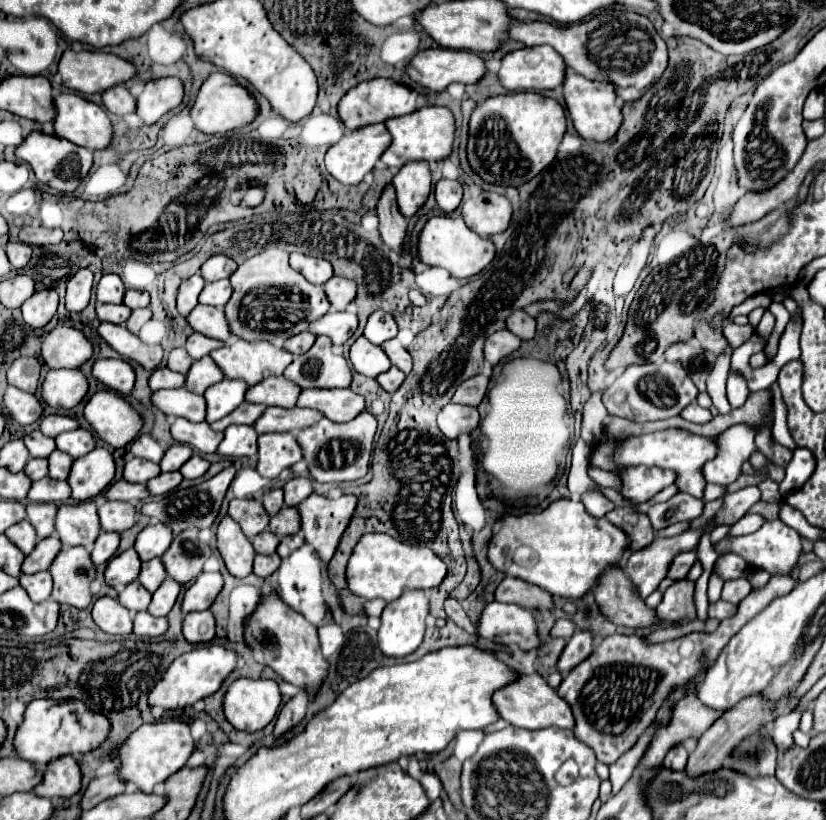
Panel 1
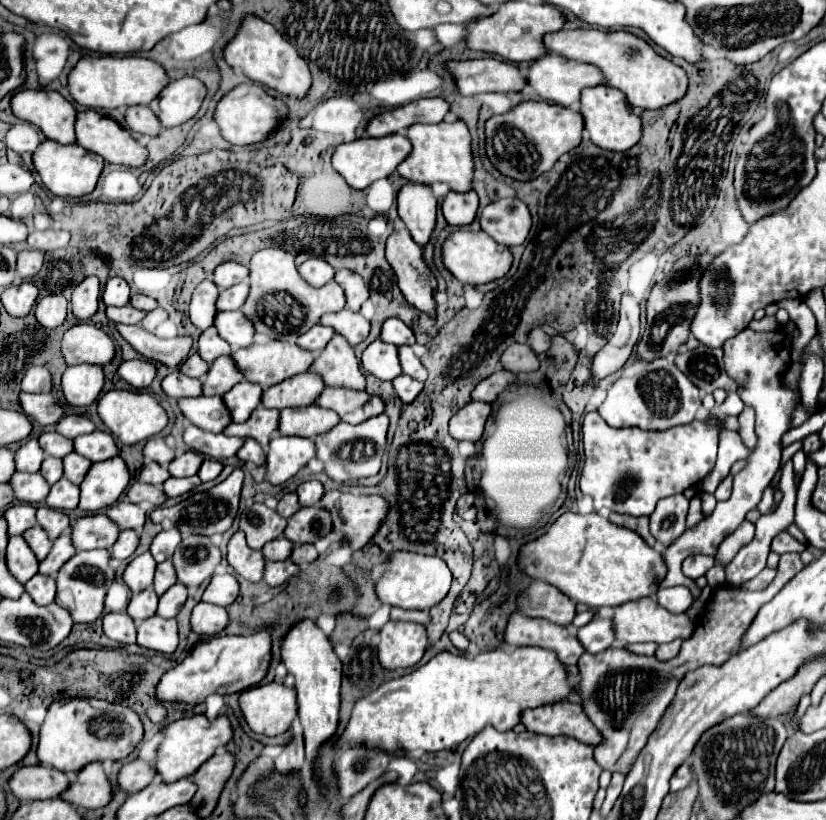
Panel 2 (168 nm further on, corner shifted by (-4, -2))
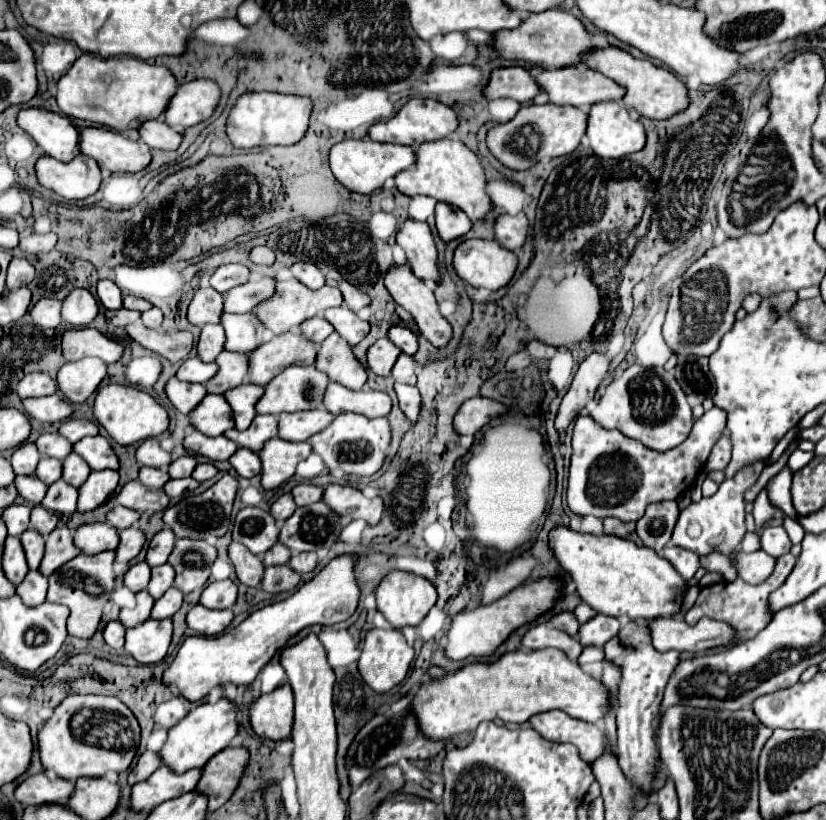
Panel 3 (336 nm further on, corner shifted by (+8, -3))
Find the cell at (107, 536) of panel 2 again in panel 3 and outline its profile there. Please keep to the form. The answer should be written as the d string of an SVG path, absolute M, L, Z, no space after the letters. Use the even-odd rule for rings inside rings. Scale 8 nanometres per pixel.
M86 523L74 531L74 543L86 555L118 547L118 531L108 523Z

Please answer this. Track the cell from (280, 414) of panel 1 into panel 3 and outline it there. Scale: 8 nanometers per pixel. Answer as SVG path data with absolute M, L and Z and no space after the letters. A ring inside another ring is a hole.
M312 409L300 413L278 415L278 437L286 441L308 441L312 435L332 423L334 415L326 409Z

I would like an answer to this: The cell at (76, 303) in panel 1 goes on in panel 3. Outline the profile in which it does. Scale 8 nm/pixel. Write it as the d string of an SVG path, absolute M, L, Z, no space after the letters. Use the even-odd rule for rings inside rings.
M74 289L62 301L62 319L74 327L86 327L98 313L98 303L86 289Z

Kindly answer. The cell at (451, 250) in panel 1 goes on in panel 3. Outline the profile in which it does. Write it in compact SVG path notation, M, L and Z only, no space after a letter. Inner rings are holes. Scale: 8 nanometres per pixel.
M468 239L454 249L452 267L472 287L496 291L510 283L518 259L512 251L488 239Z

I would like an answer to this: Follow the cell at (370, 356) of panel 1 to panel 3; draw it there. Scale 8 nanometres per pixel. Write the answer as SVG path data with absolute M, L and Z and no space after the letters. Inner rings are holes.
M380 339L366 353L368 369L372 373L376 373L378 377L388 377L390 371L392 371L392 365L396 363L396 359L398 359L400 353L402 351L398 347L394 347L388 339Z

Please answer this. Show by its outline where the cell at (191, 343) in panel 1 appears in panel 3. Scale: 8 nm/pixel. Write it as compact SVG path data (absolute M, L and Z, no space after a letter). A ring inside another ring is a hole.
M204 325L196 349L198 349L198 357L204 363L214 361L216 355L224 349L224 329L220 325Z

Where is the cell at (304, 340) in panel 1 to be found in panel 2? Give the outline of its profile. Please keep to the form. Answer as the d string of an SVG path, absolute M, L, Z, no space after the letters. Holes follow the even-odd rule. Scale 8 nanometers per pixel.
M316 324L306 334L298 336L298 346L306 348L306 350L312 350L312 352L320 352L330 342L332 336L334 336L334 328Z

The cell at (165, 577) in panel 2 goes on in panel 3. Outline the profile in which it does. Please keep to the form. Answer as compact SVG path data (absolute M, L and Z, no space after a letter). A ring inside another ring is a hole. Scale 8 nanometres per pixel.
M164 563L164 565L158 565L152 569L152 579L146 589L150 591L150 595L154 599L158 599L166 593L166 589L172 587L172 583L174 583L174 569L168 563Z

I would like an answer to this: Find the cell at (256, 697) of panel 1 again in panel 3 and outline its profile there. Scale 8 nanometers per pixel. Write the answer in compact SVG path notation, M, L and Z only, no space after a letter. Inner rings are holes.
M280 685L272 693L260 695L250 705L250 725L258 737L286 739L292 733L294 697L290 685Z

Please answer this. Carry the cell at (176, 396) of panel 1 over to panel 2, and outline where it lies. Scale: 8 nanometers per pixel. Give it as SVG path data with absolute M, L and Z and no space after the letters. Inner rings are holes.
M222 396L180 398L178 406L194 426L208 432L222 432L232 422L232 414L224 406Z

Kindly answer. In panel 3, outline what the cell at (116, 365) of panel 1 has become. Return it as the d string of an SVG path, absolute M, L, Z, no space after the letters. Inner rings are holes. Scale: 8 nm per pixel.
M140 357L140 359L132 359L128 365L126 365L126 379L128 383L136 385L136 387L142 387L142 389L150 389L158 375L162 371L162 365L158 361L158 357Z

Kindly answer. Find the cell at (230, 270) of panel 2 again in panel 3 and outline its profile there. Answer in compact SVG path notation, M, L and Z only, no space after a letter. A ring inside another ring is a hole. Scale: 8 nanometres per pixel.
M222 265L212 273L210 285L216 291L226 293L228 289L232 289L236 285L246 283L246 279L248 279L248 267L244 267L244 265Z

